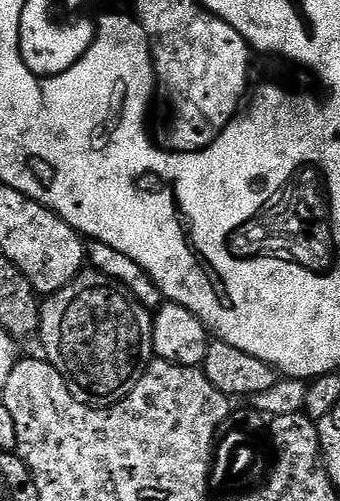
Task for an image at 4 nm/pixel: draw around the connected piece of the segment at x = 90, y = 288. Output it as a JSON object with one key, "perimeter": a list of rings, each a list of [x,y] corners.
{"perimeter":[[[87,268],[72,282],[65,284],[65,288],[42,299],[37,338],[38,341],[43,341],[42,353],[47,361],[53,364],[53,368],[61,372],[69,392],[73,392],[75,399],[86,406],[112,406],[122,398],[127,398],[129,392],[133,392],[137,380],[141,380],[141,376],[153,361],[152,321],[152,311],[146,310],[125,286],[114,282],[109,276]]]}

